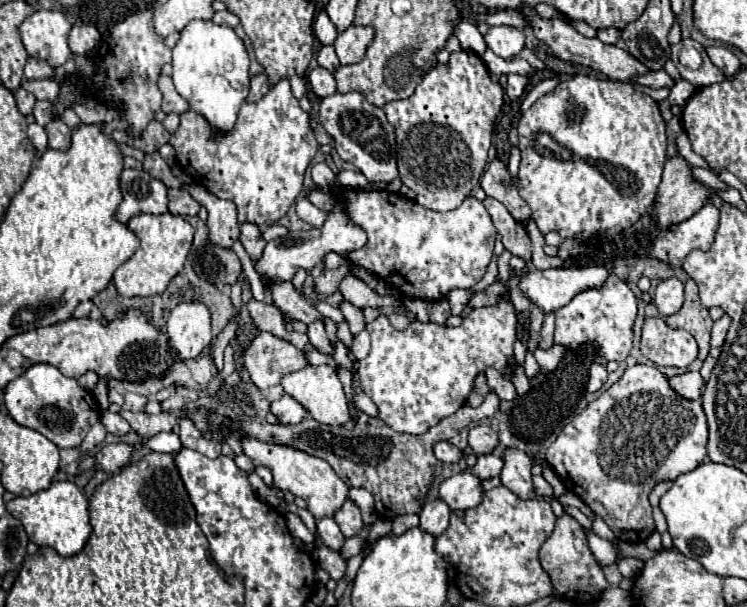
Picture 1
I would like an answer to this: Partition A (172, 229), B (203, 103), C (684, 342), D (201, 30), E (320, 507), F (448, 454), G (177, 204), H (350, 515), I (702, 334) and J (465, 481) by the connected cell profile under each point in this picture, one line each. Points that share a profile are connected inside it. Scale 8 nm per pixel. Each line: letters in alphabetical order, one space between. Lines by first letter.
A
B D
C
E
F
G
H
I
J

